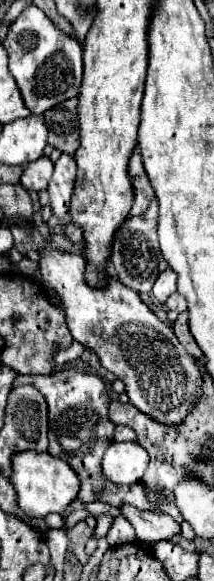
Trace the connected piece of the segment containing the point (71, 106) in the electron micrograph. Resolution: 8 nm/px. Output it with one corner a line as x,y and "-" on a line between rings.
77,99
63,101
59,103
59,107
53,107
43,115
49,127
49,145
67,155
75,155
75,151
79,149
77,103

